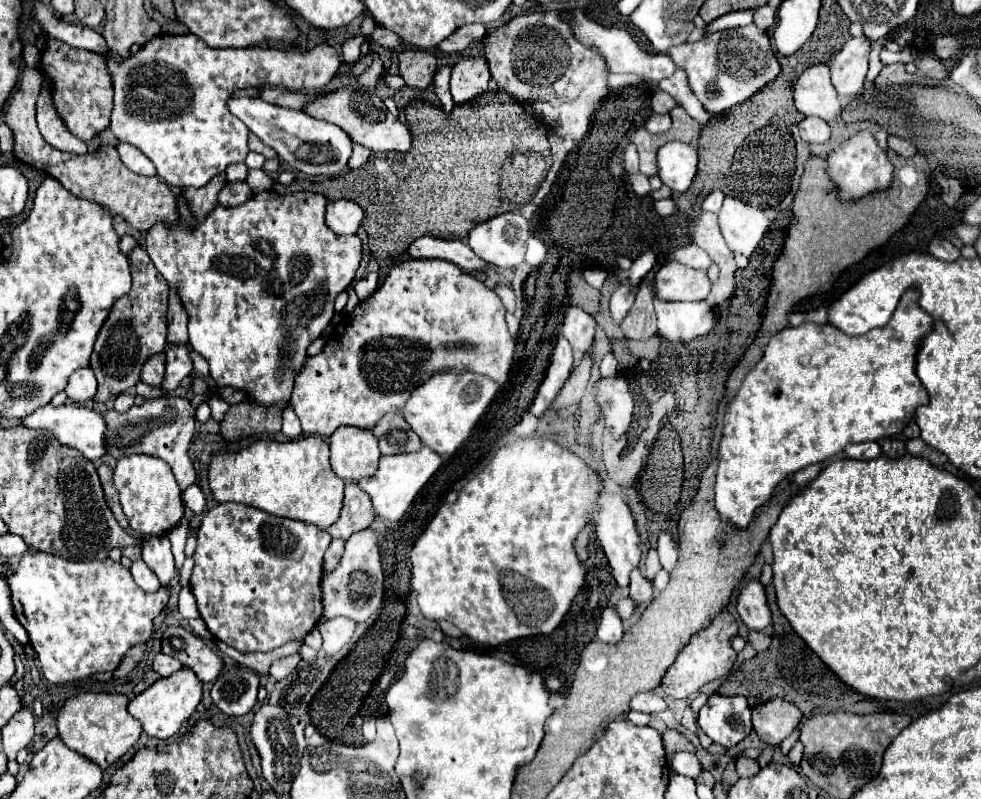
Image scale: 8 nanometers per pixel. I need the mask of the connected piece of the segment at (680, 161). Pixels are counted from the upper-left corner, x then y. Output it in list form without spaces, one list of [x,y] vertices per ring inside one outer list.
[[[667,142],[657,152],[657,174],[665,186],[685,192],[697,172],[697,148],[683,142]]]

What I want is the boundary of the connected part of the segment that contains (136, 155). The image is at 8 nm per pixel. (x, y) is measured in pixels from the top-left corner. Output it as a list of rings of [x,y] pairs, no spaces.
[[[119,142],[117,150],[119,150],[119,156],[121,156],[123,164],[125,164],[131,172],[141,174],[141,176],[155,176],[155,166],[153,166],[153,162],[151,162],[149,158],[145,158],[145,154],[143,154],[139,148],[135,148],[135,146],[127,144],[127,142]]]

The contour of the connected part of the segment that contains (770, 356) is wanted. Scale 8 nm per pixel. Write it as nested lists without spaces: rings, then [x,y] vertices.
[[[909,290],[883,330],[871,330],[859,338],[847,338],[831,324],[787,326],[771,336],[763,358],[749,370],[737,396],[725,406],[715,484],[715,510],[723,522],[747,528],[757,508],[771,500],[779,482],[789,480],[807,466],[837,456],[849,444],[899,434],[915,418],[915,408],[927,404],[927,392],[915,374],[915,354],[919,338],[931,330],[931,316],[919,310],[915,298],[915,290]]]

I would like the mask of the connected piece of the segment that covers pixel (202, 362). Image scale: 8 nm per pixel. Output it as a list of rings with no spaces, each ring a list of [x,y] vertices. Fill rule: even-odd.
[[[191,350],[191,360],[193,360],[193,366],[195,366],[197,374],[201,374],[201,376],[209,374],[209,364],[207,364],[207,360],[201,354],[197,354],[195,350]]]

